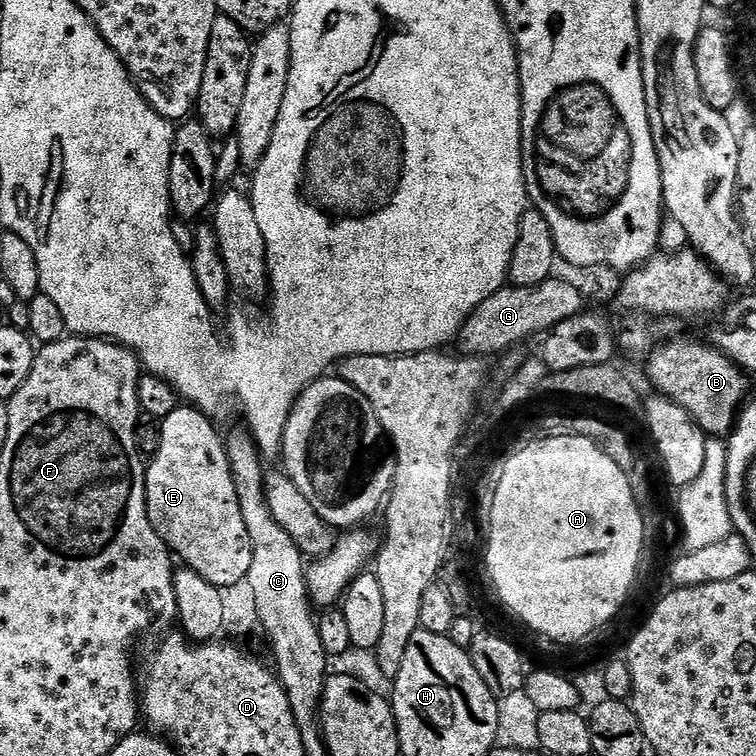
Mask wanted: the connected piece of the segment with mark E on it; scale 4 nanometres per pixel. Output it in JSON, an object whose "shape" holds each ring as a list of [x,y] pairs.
{"shape":[[[177,406],[166,419],[159,421],[160,445],[156,457],[146,468],[144,485],[148,495],[148,517],[154,530],[164,539],[185,568],[194,570],[221,590],[235,584],[243,585],[250,574],[252,543],[242,522],[238,494],[234,494],[234,478],[228,461],[228,449],[222,436],[216,433],[213,421],[198,408]]]}

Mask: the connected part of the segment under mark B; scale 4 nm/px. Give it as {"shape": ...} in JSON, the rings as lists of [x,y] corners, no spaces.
{"shape":[[[672,340],[660,346],[647,357],[648,376],[656,387],[655,391],[687,410],[693,422],[709,437],[727,437],[735,429],[750,396],[749,377],[744,369],[708,342]]]}

